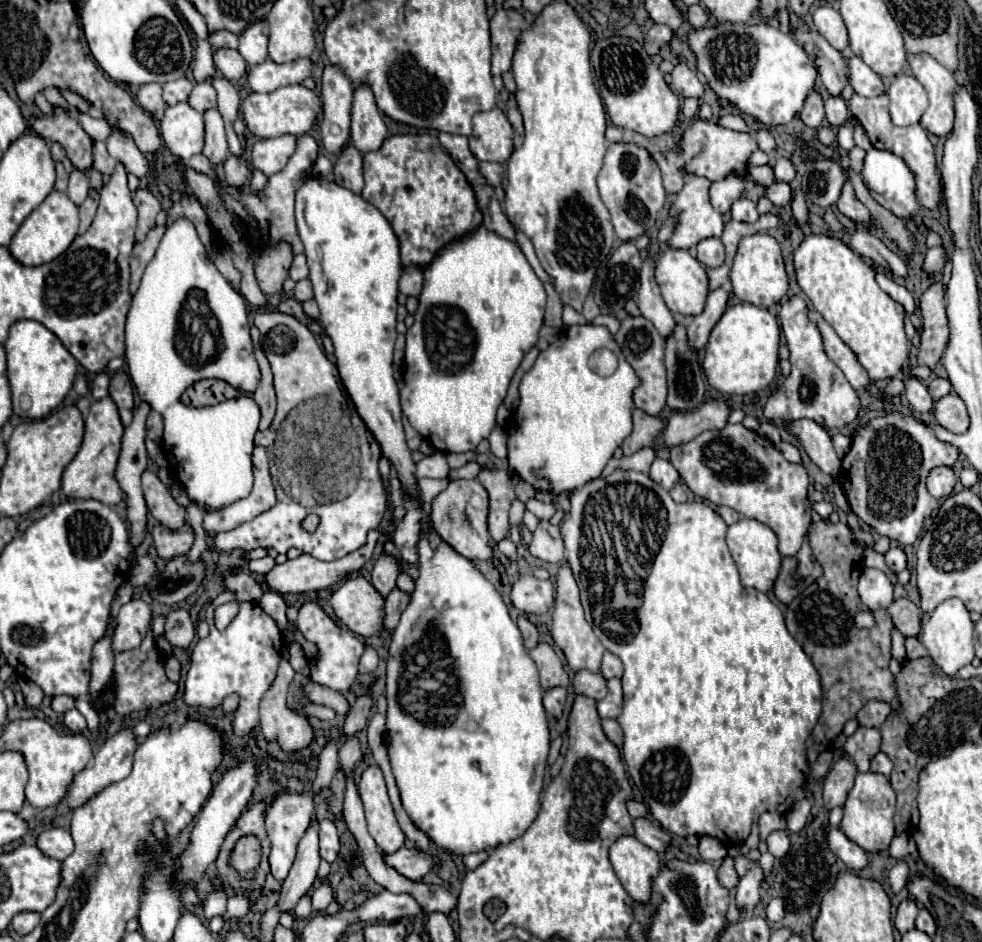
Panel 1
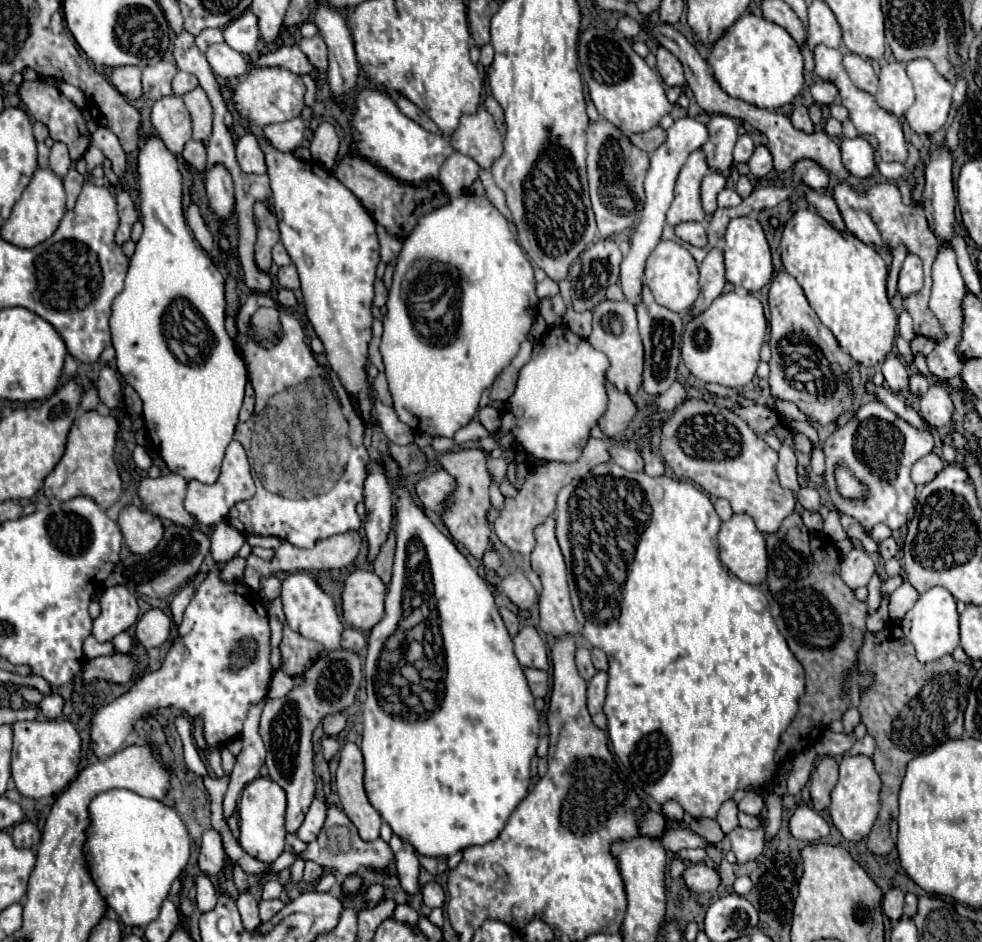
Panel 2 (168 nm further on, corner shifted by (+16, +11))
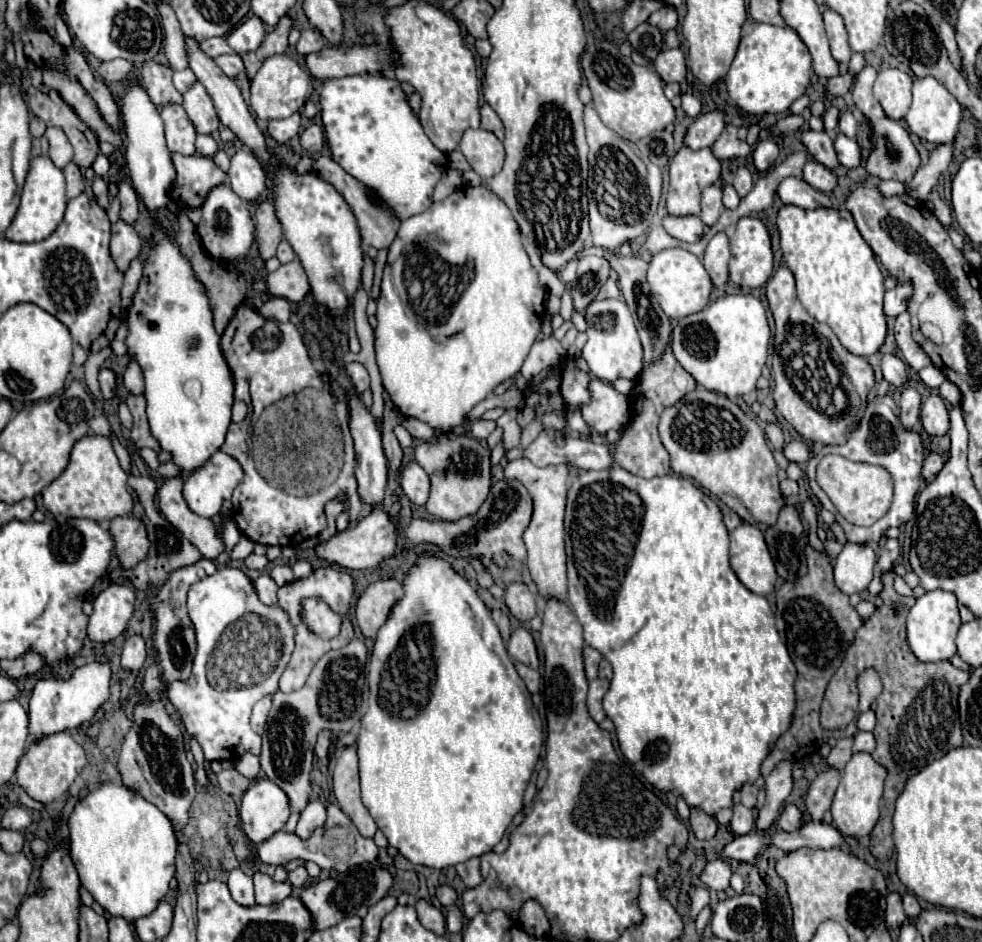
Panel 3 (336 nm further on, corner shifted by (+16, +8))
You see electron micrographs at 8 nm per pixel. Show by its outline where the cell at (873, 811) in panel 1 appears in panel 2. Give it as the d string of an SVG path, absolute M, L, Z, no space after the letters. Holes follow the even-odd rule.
M844 756L840 762L838 784L832 790L830 818L846 840L860 842L868 836L880 808L878 794L880 794L880 778L872 766L872 760L868 756Z

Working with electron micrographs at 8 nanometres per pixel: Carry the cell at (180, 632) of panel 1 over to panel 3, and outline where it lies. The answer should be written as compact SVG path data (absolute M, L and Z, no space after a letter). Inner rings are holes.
M140 635L130 637L122 647L122 661L120 661L122 669L140 671L146 661L146 655L148 655L148 649L146 649L144 639Z

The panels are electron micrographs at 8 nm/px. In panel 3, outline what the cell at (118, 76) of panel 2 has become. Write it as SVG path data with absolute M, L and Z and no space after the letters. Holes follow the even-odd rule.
M112 59L112 61L102 61L98 65L98 73L102 75L104 81L124 81L132 73L132 63L126 59Z

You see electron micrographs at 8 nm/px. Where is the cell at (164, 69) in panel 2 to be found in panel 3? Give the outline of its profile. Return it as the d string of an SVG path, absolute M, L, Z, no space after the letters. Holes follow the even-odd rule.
M156 61L144 63L142 85L146 87L152 103L158 107L168 103L182 103L182 95L172 85L172 69L168 65L160 65Z

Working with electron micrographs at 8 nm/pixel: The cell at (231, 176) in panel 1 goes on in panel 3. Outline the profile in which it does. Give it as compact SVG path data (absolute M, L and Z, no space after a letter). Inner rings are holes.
M220 185L214 187L204 201L202 219L196 225L196 233L200 235L200 241L212 259L230 263L230 261L242 261L250 255L250 247L256 235L256 225L248 205L228 185Z

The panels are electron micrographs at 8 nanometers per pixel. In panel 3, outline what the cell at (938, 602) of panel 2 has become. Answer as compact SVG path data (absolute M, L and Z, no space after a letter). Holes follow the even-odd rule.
M936 589L926 595L922 595L916 605L908 611L906 619L906 633L908 633L908 645L912 653L920 661L944 661L950 659L956 653L956 633L960 629L960 615L958 615L958 601L952 593Z

